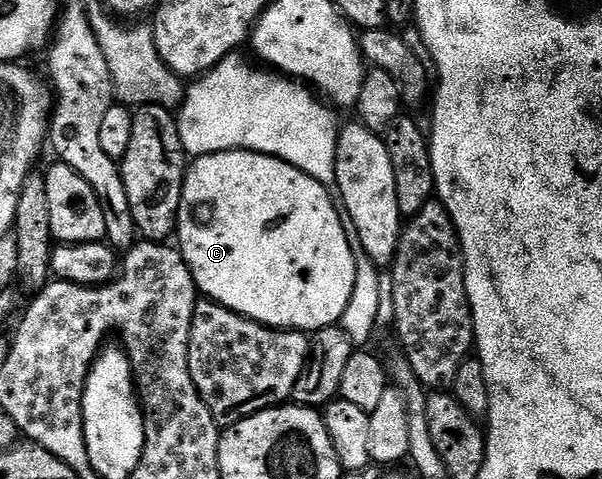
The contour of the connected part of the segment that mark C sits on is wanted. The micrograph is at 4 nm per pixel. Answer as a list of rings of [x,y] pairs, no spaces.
[[[217,151],[211,155],[197,156],[186,168],[186,180],[178,210],[176,243],[192,273],[194,286],[205,298],[212,299],[236,313],[246,315],[266,327],[313,333],[325,327],[341,324],[344,309],[348,309],[348,301],[352,301],[352,289],[356,285],[356,261],[352,253],[352,245],[348,245],[348,237],[344,233],[343,218],[343,212],[335,196],[325,185],[308,177],[308,173],[288,165],[283,159],[261,155],[259,151]]]

